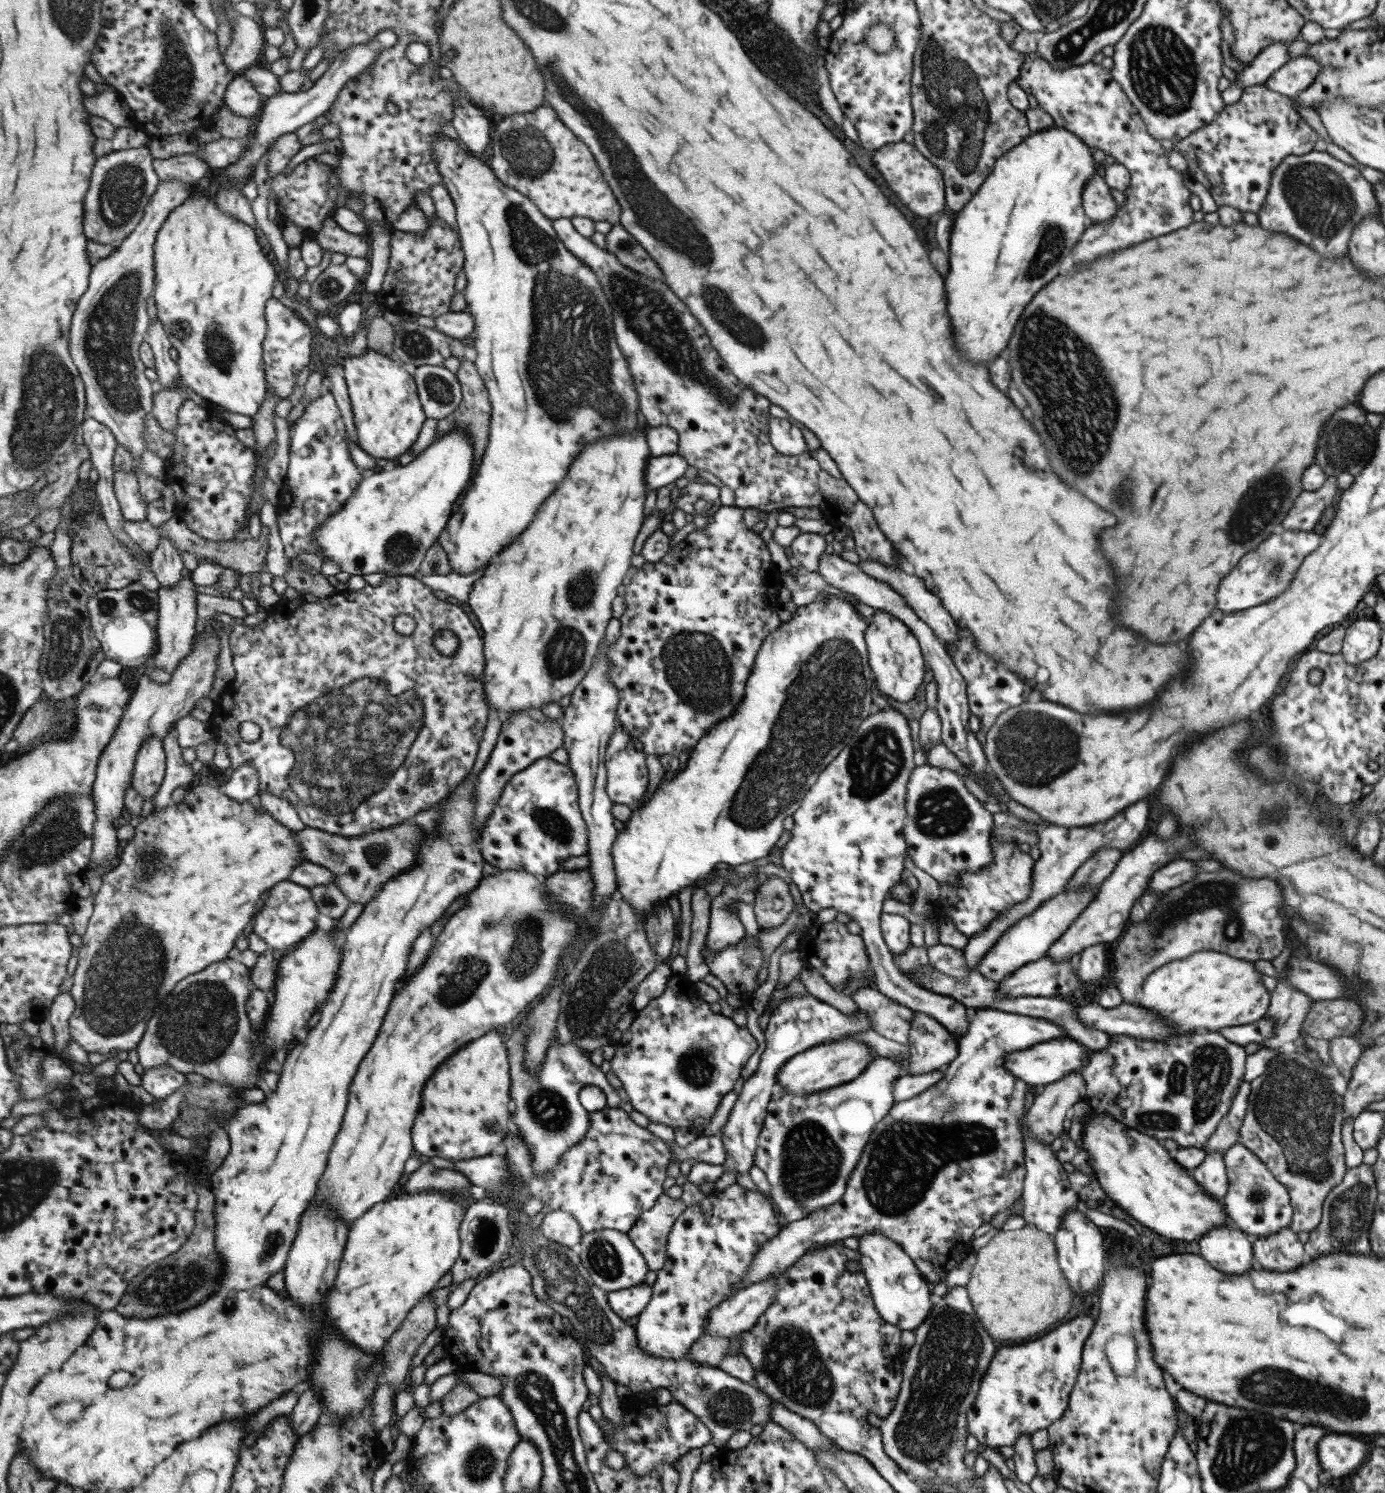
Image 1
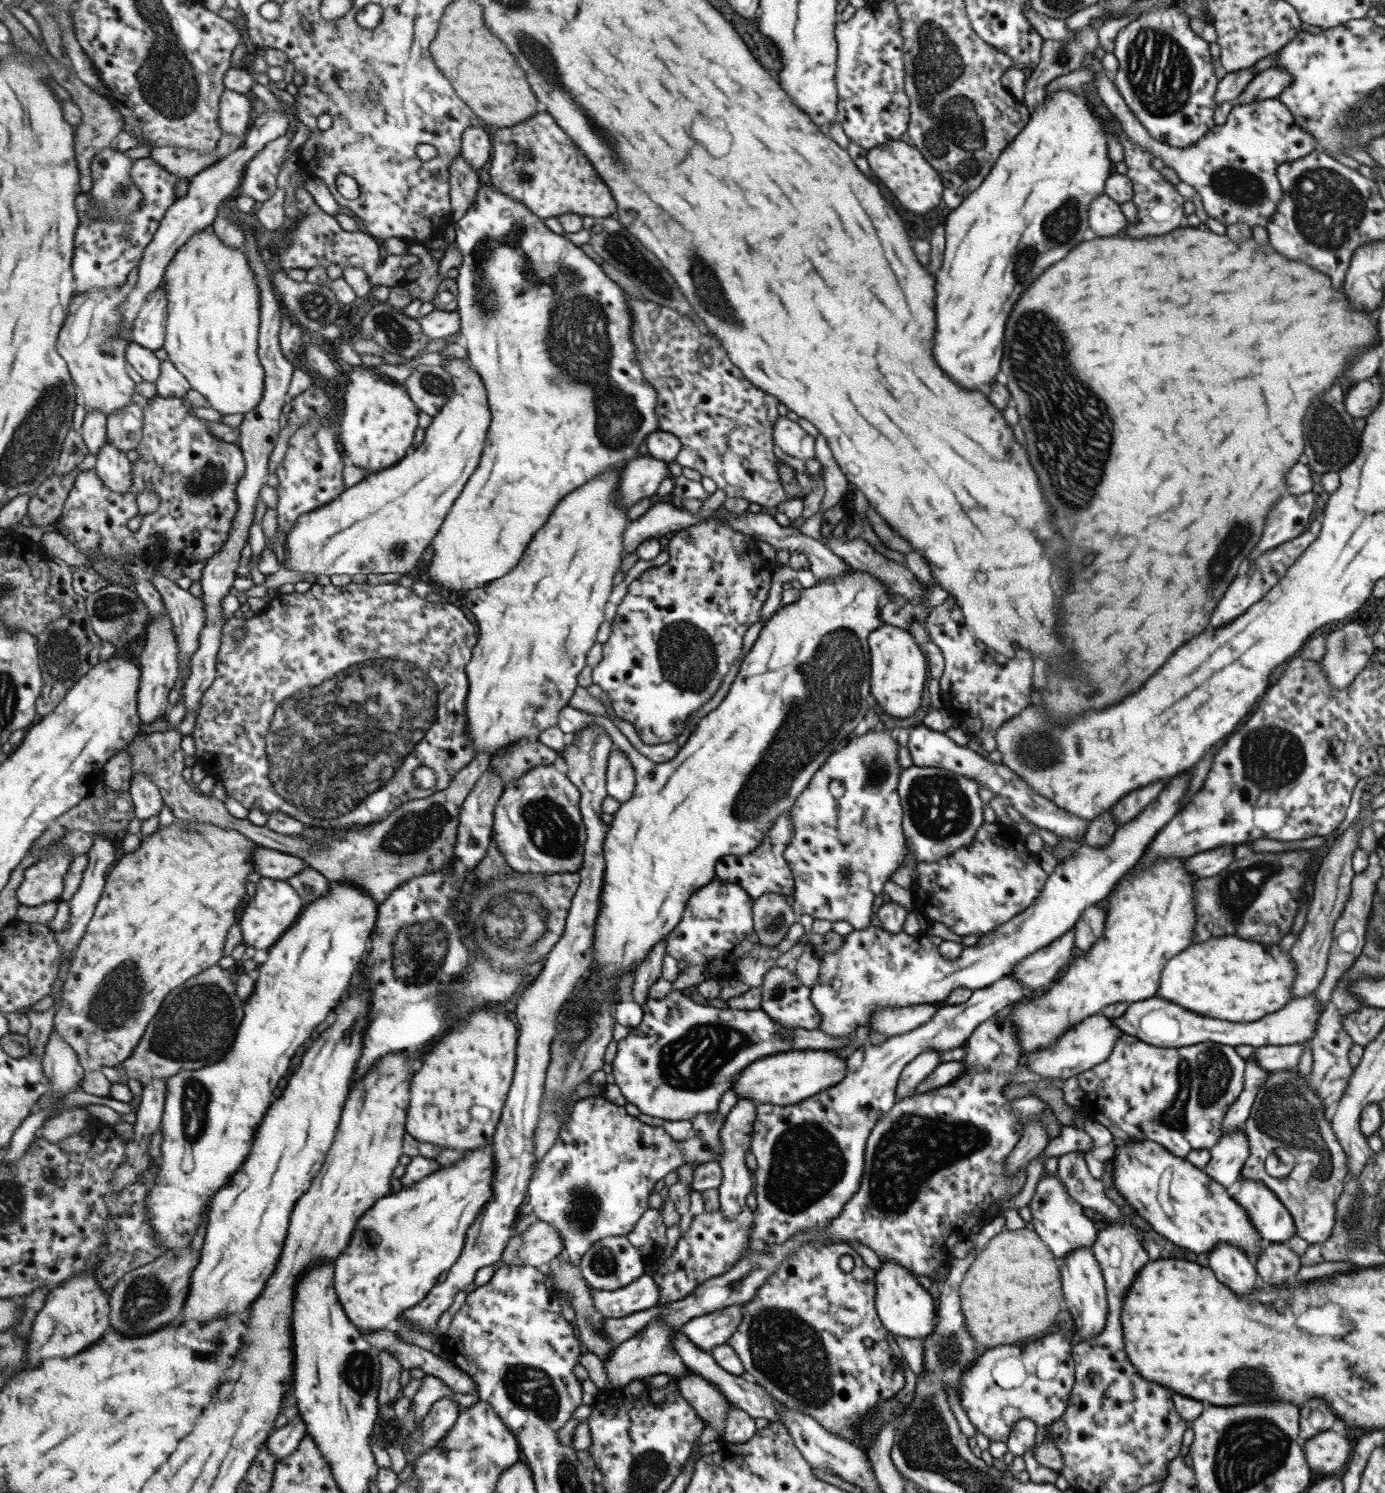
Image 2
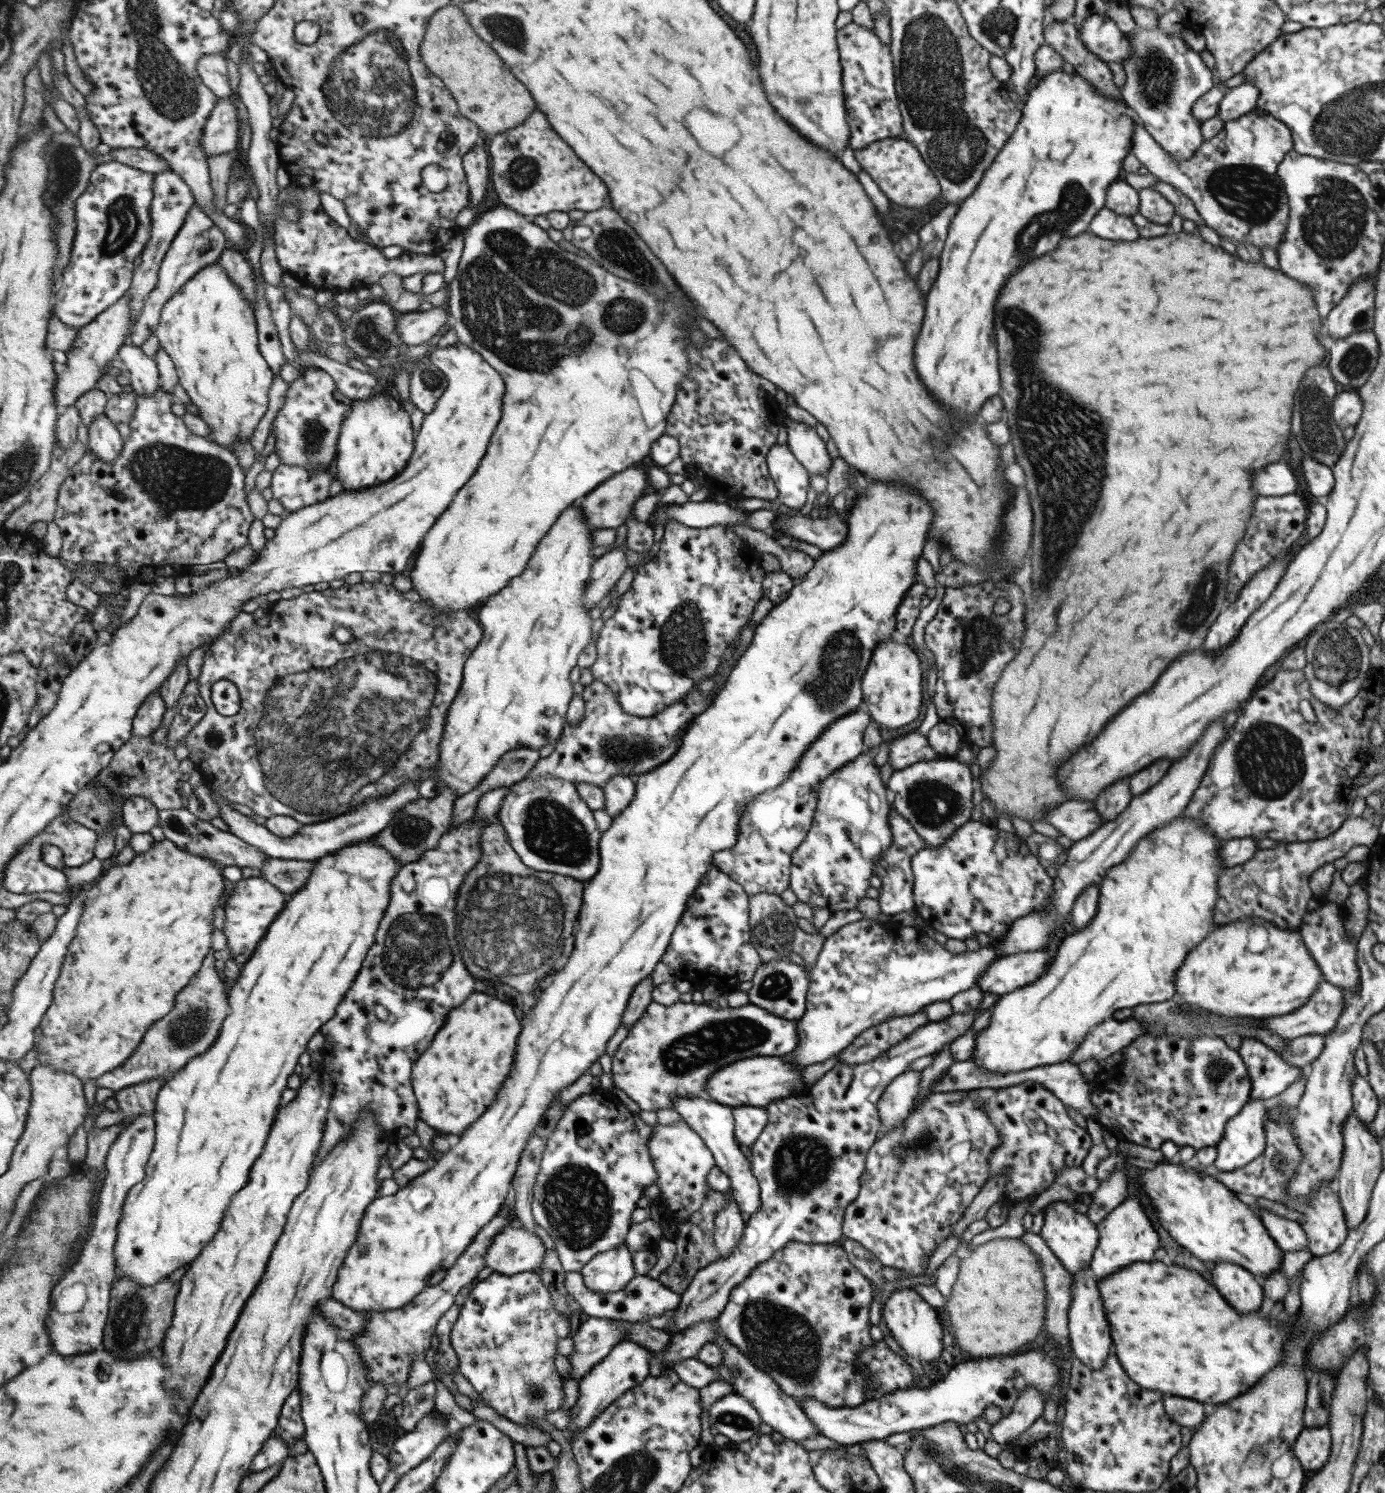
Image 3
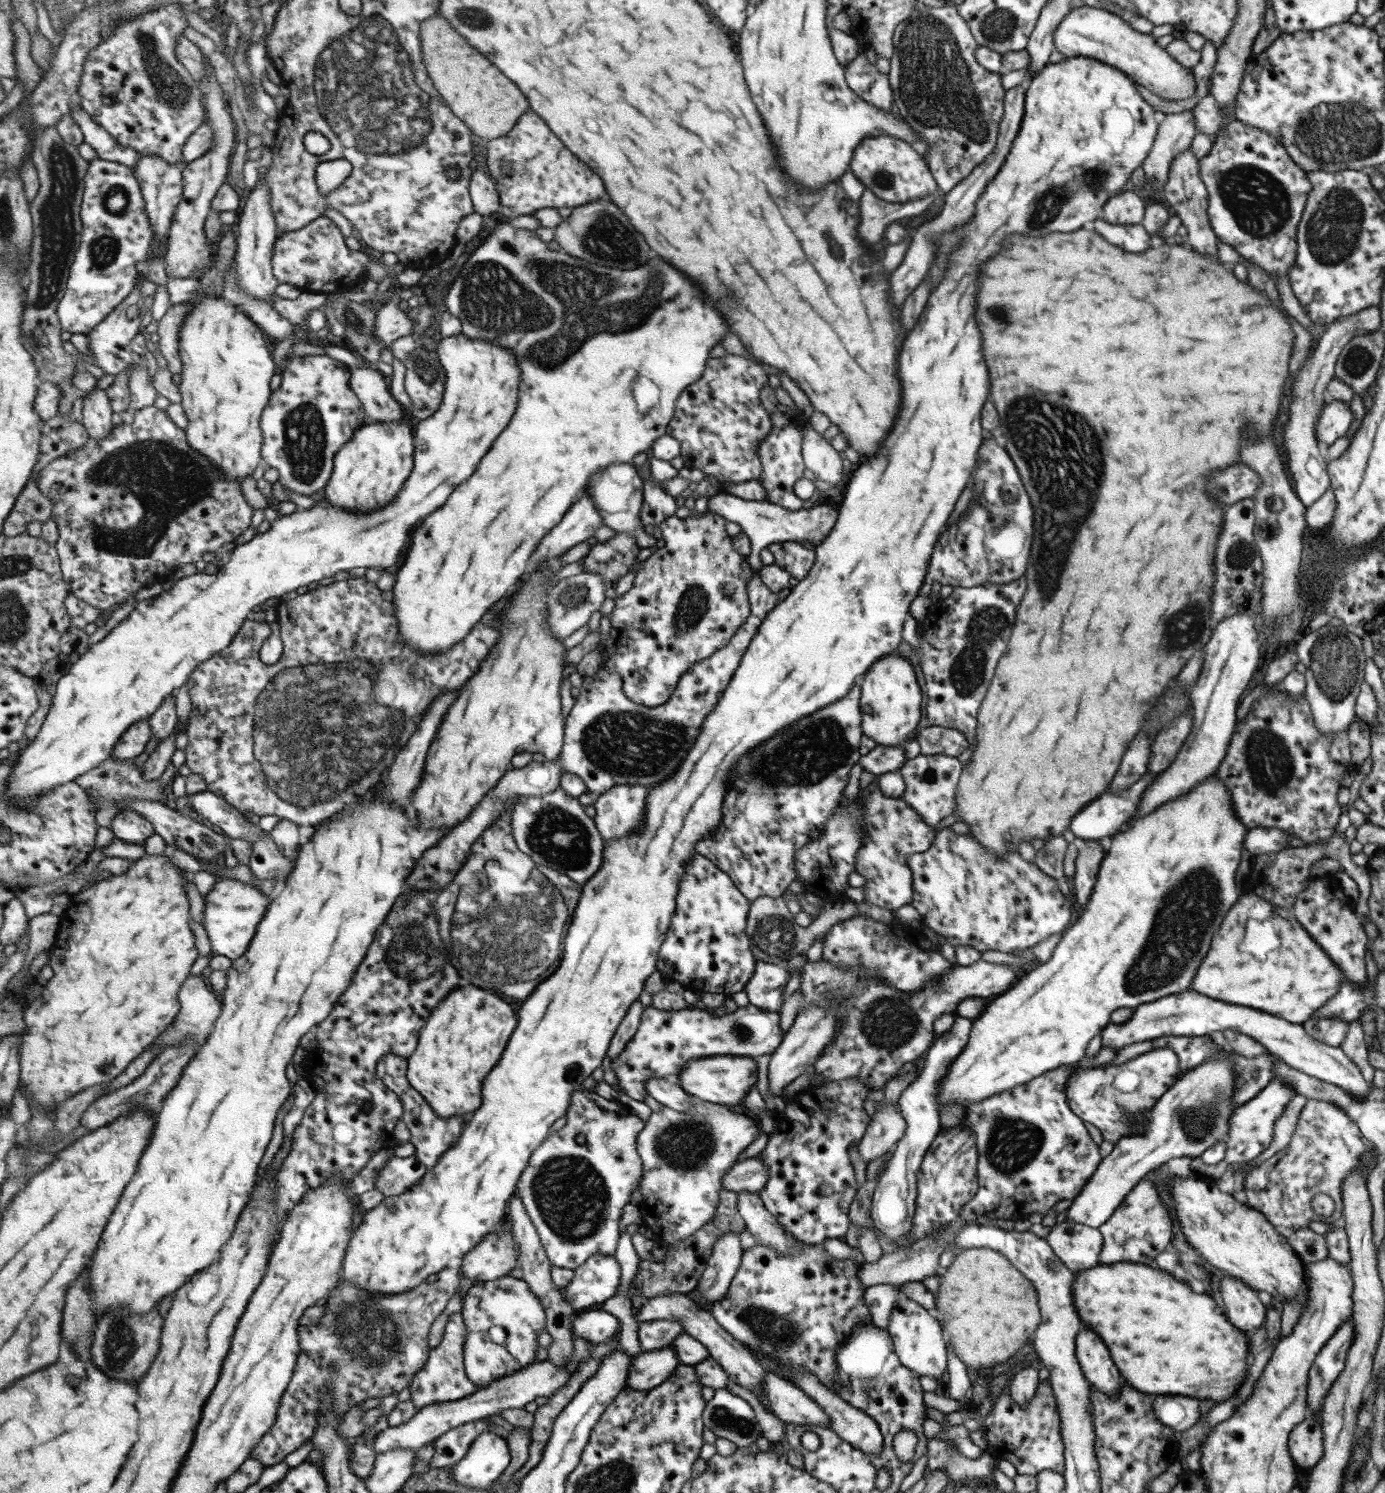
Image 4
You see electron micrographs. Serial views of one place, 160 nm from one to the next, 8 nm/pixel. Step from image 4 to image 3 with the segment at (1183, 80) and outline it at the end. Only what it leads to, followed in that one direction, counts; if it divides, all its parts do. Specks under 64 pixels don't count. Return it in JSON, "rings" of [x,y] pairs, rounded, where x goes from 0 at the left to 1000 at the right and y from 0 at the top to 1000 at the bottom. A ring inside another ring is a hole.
{"rings":[[[788,9],[781,13],[778,25],[782,31],[796,42],[811,42],[816,37],[813,23],[799,10]]]}

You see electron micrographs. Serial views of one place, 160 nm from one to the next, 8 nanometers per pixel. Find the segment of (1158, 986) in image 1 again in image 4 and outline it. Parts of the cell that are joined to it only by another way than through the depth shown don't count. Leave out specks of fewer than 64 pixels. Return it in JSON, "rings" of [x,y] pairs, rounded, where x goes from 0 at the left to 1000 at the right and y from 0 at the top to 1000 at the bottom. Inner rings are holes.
{"rings":[[[897,597],[874,628],[873,636],[869,639],[857,663],[939,687],[949,676],[955,674],[966,664],[969,658],[967,648],[936,617],[932,610],[917,606],[908,599]]]}

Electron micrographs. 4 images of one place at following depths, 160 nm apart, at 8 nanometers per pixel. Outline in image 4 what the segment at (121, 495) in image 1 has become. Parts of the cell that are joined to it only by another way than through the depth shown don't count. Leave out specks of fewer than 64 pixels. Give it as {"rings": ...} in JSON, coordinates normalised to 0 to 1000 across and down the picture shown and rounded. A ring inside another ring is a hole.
{"rings":[[[69,259],[62,264],[59,279],[65,292],[69,294],[78,293],[84,285],[82,285],[82,275],[77,262]]]}

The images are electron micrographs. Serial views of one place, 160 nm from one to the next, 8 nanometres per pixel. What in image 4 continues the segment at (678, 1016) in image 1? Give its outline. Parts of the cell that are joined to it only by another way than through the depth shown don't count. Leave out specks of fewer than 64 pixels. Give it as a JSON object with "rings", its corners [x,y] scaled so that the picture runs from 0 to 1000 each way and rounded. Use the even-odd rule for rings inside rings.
{"rings":[[[542,672],[519,681],[513,680],[510,676],[498,674],[482,677],[474,676],[469,673],[463,678],[458,693],[445,709],[441,710],[440,715],[444,718],[449,731],[457,737],[464,737],[468,733],[466,725],[469,722],[480,723],[483,719],[487,719],[490,722],[490,719],[496,711],[508,708],[547,708],[549,706],[557,706],[562,701],[565,694],[562,678],[547,676]]]}

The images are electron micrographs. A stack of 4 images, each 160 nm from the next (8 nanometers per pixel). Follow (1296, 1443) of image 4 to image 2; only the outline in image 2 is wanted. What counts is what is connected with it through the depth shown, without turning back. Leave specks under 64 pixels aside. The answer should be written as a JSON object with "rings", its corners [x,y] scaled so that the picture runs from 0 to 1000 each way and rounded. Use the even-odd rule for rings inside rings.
{"rings":[[[965,956],[954,958],[939,966],[944,982],[948,986],[954,986],[956,988],[968,987],[975,970],[974,964]]]}

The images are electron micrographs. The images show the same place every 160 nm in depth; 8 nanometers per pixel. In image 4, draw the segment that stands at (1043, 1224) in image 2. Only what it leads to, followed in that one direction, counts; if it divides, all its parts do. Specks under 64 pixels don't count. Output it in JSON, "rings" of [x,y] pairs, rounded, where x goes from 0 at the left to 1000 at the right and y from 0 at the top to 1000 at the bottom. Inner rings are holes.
{"rings":[[[768,818],[759,821],[754,829],[760,841],[773,851],[787,850],[794,847],[795,826],[791,822]]]}

